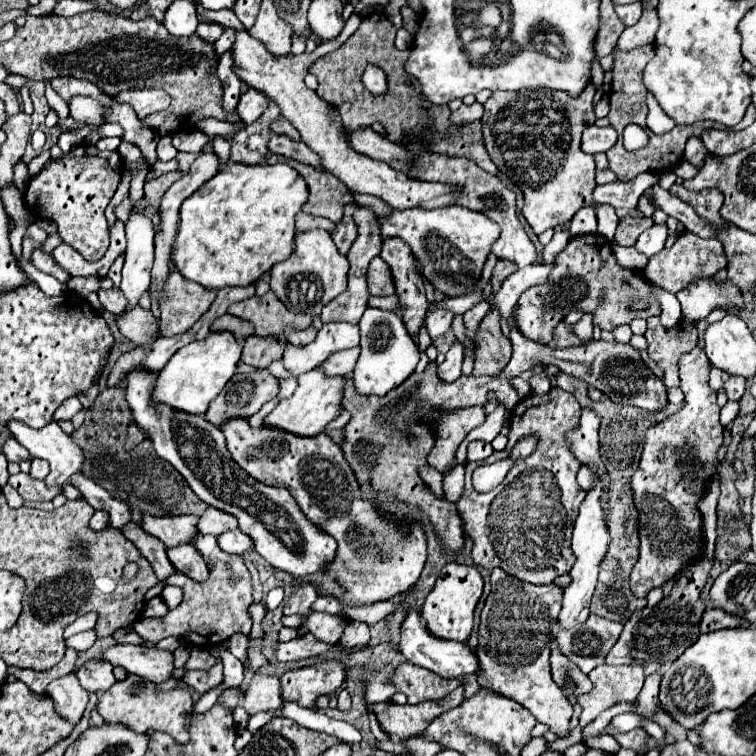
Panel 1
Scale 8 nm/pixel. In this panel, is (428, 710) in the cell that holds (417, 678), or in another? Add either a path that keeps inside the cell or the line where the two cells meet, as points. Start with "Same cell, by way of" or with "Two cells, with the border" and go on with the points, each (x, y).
Two cells, with the border (408, 703), (416, 704), (427, 700), (443, 699), (444, 697), (447, 697), (450, 693), (452, 693), (454, 689), (457, 689), (462, 684)

